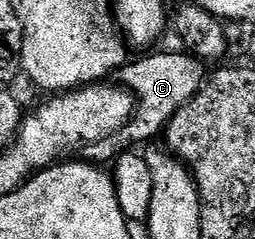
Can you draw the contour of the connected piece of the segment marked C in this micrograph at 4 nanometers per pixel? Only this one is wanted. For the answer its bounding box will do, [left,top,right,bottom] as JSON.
[83,50,207,166]

